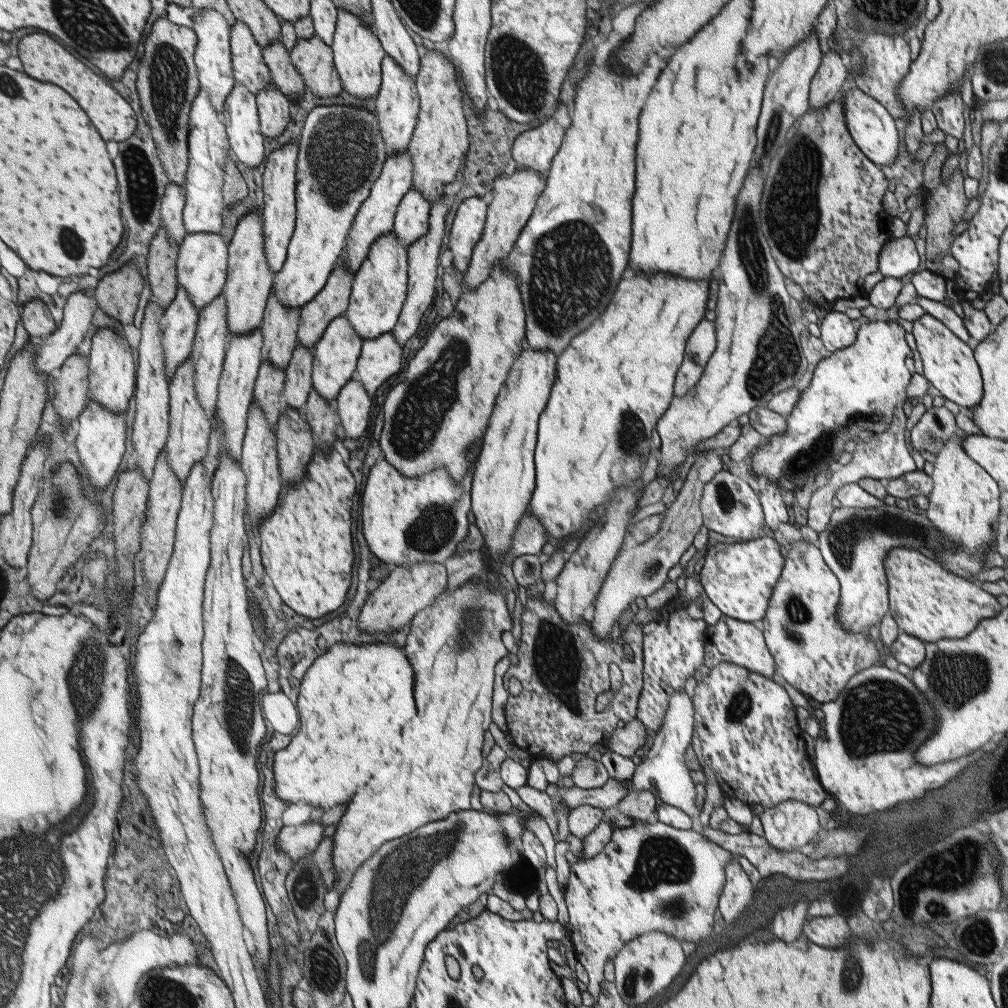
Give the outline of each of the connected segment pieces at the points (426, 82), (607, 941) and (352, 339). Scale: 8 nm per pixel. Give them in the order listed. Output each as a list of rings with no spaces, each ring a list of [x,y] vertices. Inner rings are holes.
[[[437,49],[428,50],[420,60],[419,74],[414,78],[418,94],[420,95],[420,112],[418,122],[416,123],[412,139],[408,144],[407,151],[413,158],[413,188],[418,189],[432,204],[439,200],[440,194],[444,192],[444,186],[454,182],[458,170],[460,170],[460,162],[468,150],[468,124],[466,124],[466,116],[464,116],[464,92],[458,84],[458,74],[456,67],[449,58]]]
[[[654,820],[648,823],[640,822],[631,827],[612,828],[611,839],[607,841],[607,845],[602,852],[599,852],[594,858],[582,858],[579,859],[576,864],[570,864],[570,878],[567,887],[563,889],[570,919],[566,925],[566,930],[568,930],[568,936],[573,942],[577,961],[586,969],[586,973],[590,980],[586,989],[594,1000],[599,996],[600,985],[602,985],[604,979],[604,967],[608,964],[608,961],[614,960],[617,954],[620,953],[620,950],[623,950],[623,946],[625,946],[627,942],[635,940],[635,938],[641,936],[641,934],[658,931],[669,934],[680,942],[688,940],[688,942],[694,942],[694,944],[698,944],[700,940],[704,940],[704,938],[711,936],[712,926],[714,926],[714,912],[716,912],[718,900],[720,900],[720,890],[722,890],[722,886],[724,886],[724,883],[726,882],[726,865],[731,862],[733,858],[738,860],[737,856],[732,852],[721,847],[718,843],[712,841],[708,837],[705,837],[702,833],[698,833],[692,829],[680,830],[658,820]]]
[[[346,315],[337,318],[328,327],[327,333],[322,340],[315,346],[315,390],[323,394],[324,398],[336,402],[336,399],[343,392],[344,387],[349,385],[357,372],[359,372],[360,353],[364,338],[360,331],[352,324],[351,318]]]

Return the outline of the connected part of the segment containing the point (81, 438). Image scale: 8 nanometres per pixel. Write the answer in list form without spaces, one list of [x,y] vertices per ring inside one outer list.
[[[91,400],[77,426],[77,447],[80,449],[89,482],[96,490],[106,490],[118,476],[122,460],[128,452],[128,415],[117,413],[101,402]]]

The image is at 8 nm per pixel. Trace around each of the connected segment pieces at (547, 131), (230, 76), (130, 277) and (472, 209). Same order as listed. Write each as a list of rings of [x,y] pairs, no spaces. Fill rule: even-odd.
[[[557,102],[555,113],[544,118],[540,126],[526,130],[514,141],[511,156],[517,170],[531,168],[546,177],[549,174],[553,156],[560,150],[564,132],[571,125],[570,107]]]
[[[202,10],[200,16],[195,18],[193,30],[199,35],[199,48],[197,49],[196,64],[200,72],[202,90],[207,90],[212,95],[217,109],[222,113],[231,94],[237,85],[232,46],[233,26],[228,18],[218,10]]]
[[[144,262],[128,263],[121,269],[107,274],[96,290],[100,308],[125,324],[136,322],[136,312],[148,284]]]
[[[482,197],[464,199],[456,211],[449,249],[453,252],[453,267],[462,273],[469,268],[475,246],[483,238],[488,212],[489,203]]]

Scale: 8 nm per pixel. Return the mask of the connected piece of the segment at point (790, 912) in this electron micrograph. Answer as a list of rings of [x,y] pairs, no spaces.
[[[808,899],[798,901],[794,906],[780,909],[771,923],[774,936],[784,940],[784,942],[794,942],[802,934],[805,920],[807,920],[807,910],[810,902]]]

